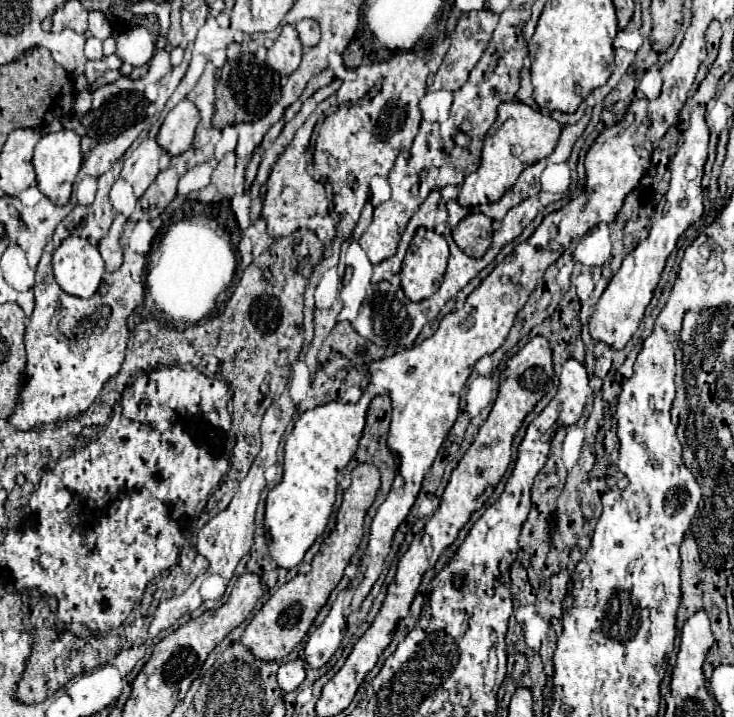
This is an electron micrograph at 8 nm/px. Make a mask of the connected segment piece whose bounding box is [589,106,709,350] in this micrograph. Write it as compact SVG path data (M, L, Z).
M697 106L691 110L689 128L683 134L683 144L679 146L671 162L669 190L656 207L649 238L641 242L629 256L625 256L619 272L611 278L603 296L595 304L593 316L589 320L589 334L593 340L605 342L607 346L621 350L631 340L633 332L637 330L647 304L653 298L653 290L665 268L667 256L677 246L679 236L703 214L701 176L703 176L703 164L707 160L707 142L709 142L709 128L705 124L705 106Z

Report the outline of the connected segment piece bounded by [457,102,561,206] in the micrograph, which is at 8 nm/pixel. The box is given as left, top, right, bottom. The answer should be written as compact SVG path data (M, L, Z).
M523 102L499 104L497 120L489 128L483 140L481 164L475 172L465 176L457 202L461 206L481 206L497 202L517 182L519 174L527 166L539 162L541 158L547 158L553 152L559 136L561 136L561 126L549 114L537 112Z

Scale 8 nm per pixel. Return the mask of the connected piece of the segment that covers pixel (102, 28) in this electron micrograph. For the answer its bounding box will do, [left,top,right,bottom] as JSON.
[89,10,111,40]

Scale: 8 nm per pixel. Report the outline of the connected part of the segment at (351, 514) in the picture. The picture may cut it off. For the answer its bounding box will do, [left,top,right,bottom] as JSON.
[241,464,379,662]

